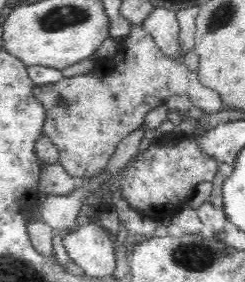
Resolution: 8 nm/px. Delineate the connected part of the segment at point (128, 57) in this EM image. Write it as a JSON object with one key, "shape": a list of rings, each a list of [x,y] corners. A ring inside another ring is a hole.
{"shape":[[[142,26],[130,28],[128,39],[120,45],[120,53],[112,58],[114,61],[104,69],[100,83],[84,83],[84,74],[34,89],[34,96],[47,110],[43,132],[58,149],[62,169],[74,178],[90,179],[102,173],[121,141],[144,124],[150,111],[174,95],[188,96],[194,107],[209,114],[217,112],[222,105],[218,94],[198,82],[197,73],[162,54],[154,38]]]}

